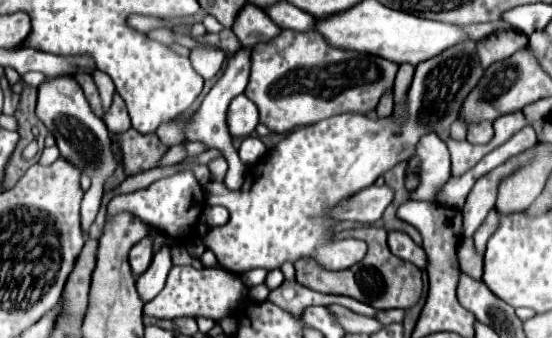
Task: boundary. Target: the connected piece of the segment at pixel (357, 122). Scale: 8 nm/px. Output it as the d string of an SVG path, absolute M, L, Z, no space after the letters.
M468 41L468 45L456 45L456 49L448 49L448 53L442 53L442 57L432 57L432 61L424 61L416 67L414 81L408 91L408 121L404 125L396 125L392 117L388 119L368 119L364 115L336 115L324 121L318 121L308 127L300 127L292 133L288 133L274 149L270 149L266 155L268 159L262 165L262 173L250 171L246 175L246 181L240 191L230 191L224 187L224 183L208 183L204 187L206 191L206 203L208 205L222 205L230 211L230 219L222 227L214 227L206 233L204 245L218 257L218 263L232 271L232 273L246 273L250 269L262 267L262 269L278 269L282 263L298 261L312 257L318 265L322 265L328 271L340 271L356 265L366 255L364 241L358 239L336 239L336 225L338 219L332 217L332 211L336 205L340 205L344 199L356 195L358 191L370 187L382 173L392 169L400 161L408 161L412 155L412 149L416 141L424 133L438 133L448 135L450 125L456 121L460 113L460 101L470 93L470 89L476 87L476 81L482 77L482 69L478 63L474 41Z

